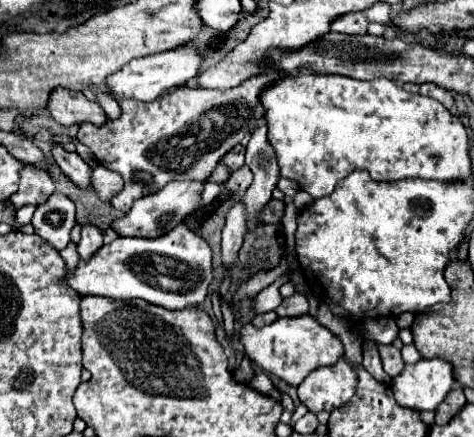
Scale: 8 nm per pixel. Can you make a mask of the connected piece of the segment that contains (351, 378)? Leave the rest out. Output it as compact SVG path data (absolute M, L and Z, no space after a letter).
M341 357L331 367L319 367L305 381L301 381L299 399L301 403L311 411L333 411L341 405L345 405L355 391L357 385L357 373L347 365L347 361Z

